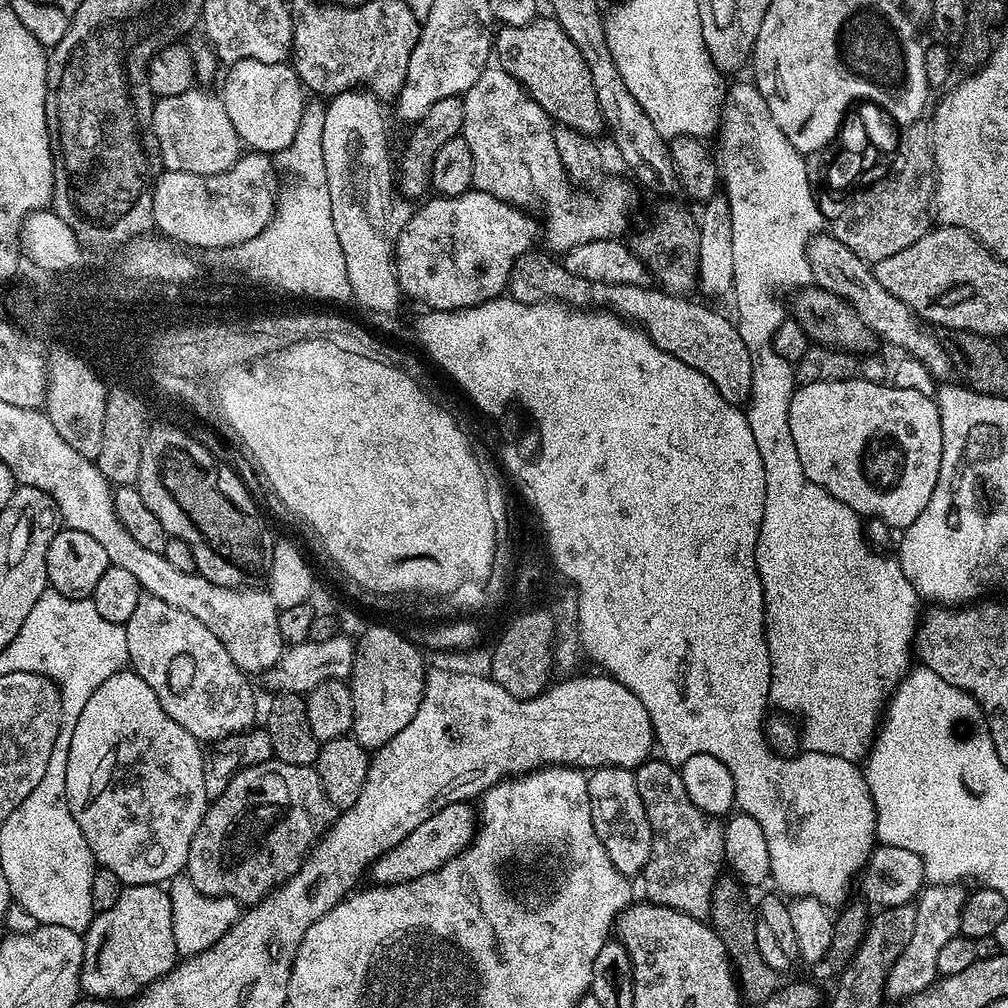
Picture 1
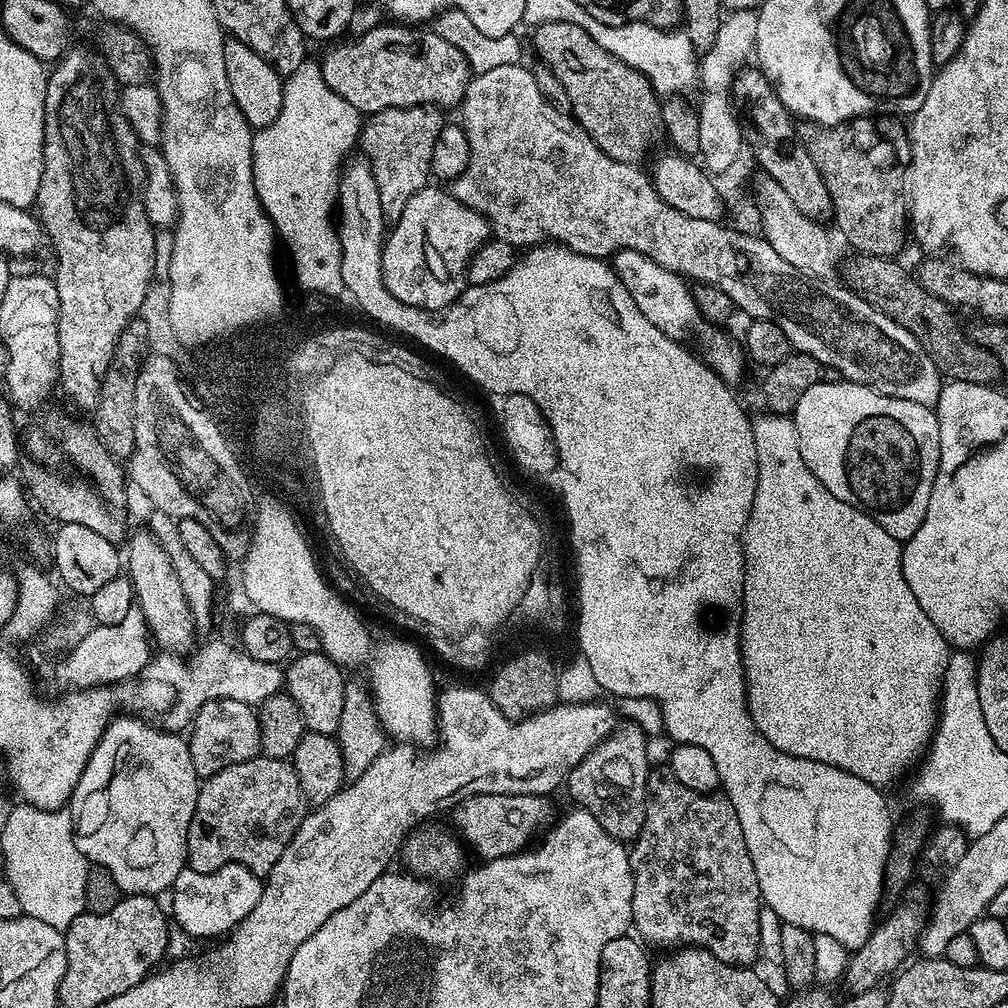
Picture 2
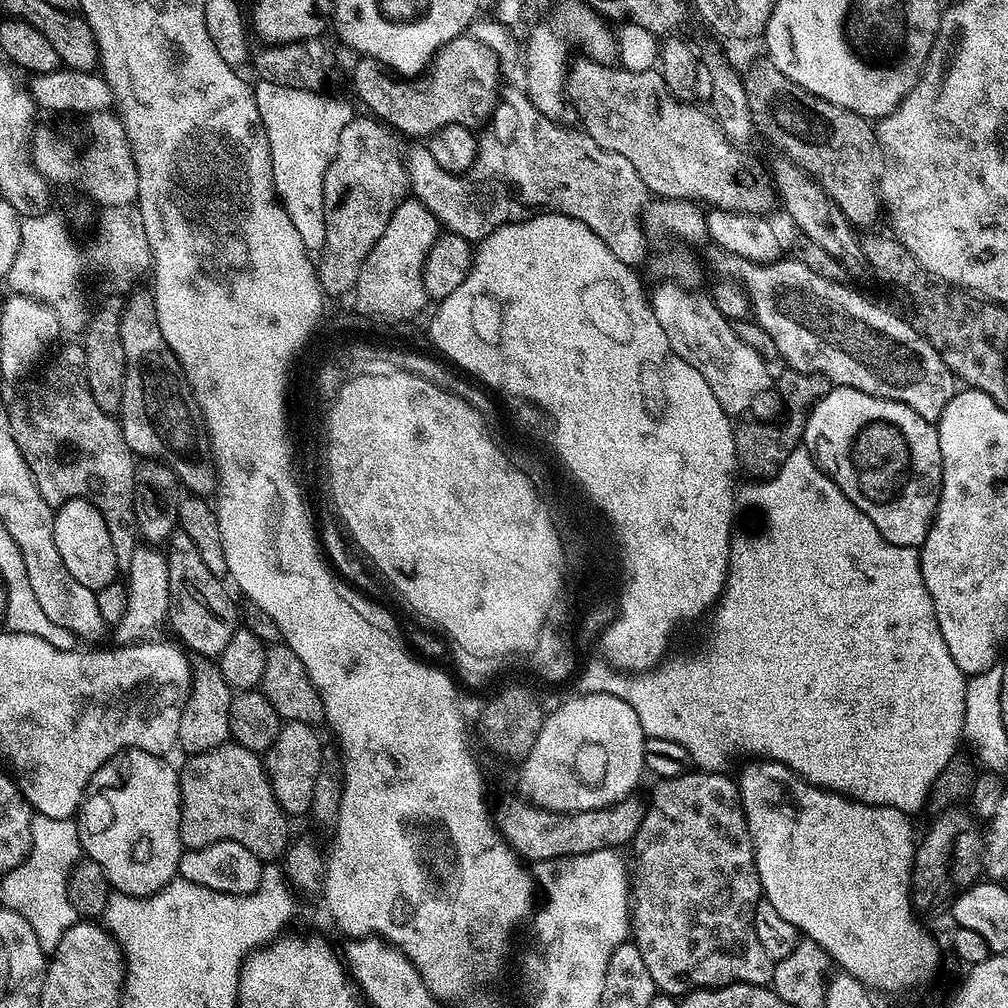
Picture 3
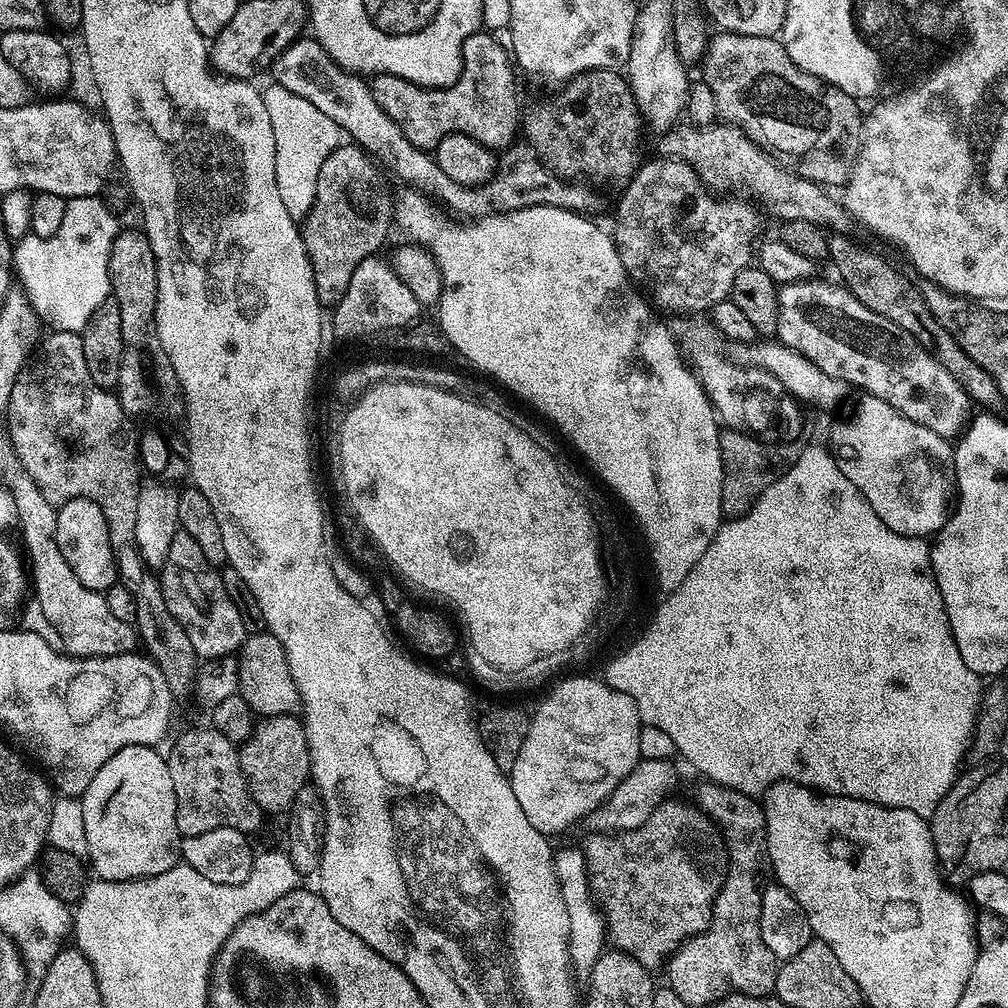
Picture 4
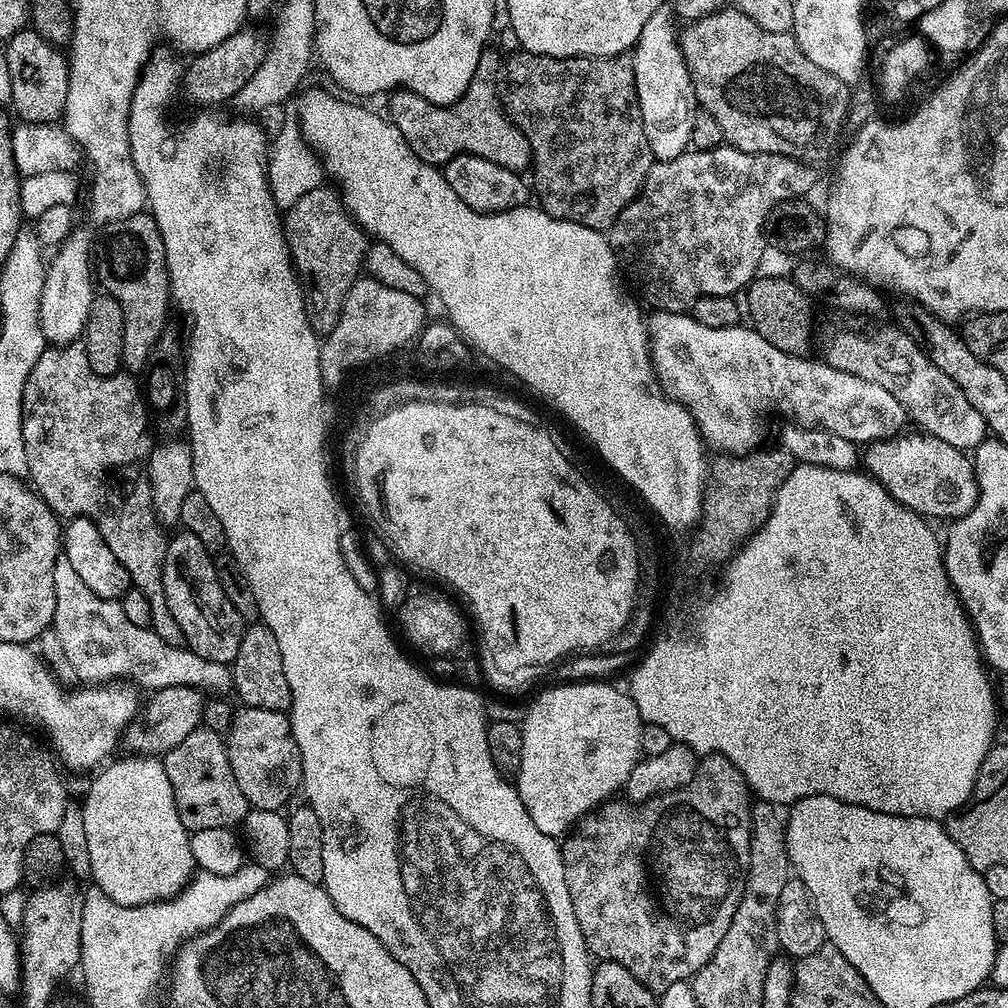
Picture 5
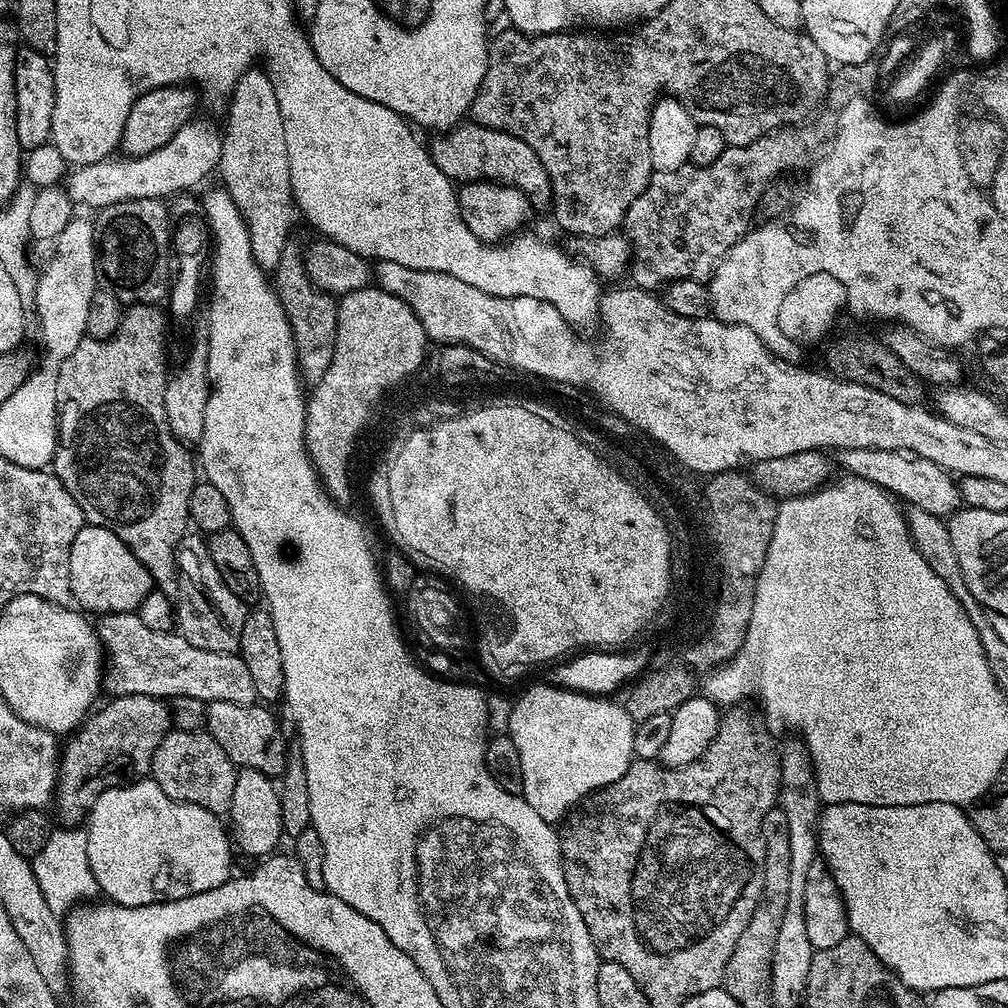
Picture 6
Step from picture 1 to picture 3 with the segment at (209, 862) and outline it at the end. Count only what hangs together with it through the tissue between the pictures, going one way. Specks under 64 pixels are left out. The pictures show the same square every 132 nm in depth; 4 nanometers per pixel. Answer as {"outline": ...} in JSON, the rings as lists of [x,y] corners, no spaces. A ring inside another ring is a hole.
{"outline":[[[229,742],[205,752],[189,755],[180,773],[180,843],[185,849],[205,848],[214,842],[238,842],[262,862],[276,862],[285,855],[290,843],[290,817],[282,810],[272,789],[265,761],[257,753]]]}

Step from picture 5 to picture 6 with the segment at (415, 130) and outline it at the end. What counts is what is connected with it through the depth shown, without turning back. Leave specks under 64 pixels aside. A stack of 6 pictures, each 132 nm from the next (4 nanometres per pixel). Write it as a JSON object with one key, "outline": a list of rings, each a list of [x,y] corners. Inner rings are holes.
{"outline":[[[461,122],[431,138],[430,151],[434,166],[438,166],[448,180],[494,180],[501,184],[513,184],[522,190],[522,194],[526,194],[526,198],[530,198],[533,209],[552,208],[552,179],[546,174],[546,166],[542,166],[538,154],[534,154],[534,150],[530,150],[522,138],[514,138],[514,134],[506,134],[475,122]]]}

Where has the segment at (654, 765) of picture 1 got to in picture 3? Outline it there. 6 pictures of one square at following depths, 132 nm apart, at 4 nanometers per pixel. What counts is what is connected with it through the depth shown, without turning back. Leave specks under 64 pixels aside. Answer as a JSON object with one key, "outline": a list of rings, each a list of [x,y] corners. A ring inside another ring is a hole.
{"outline":[[[689,770],[674,778],[660,778],[652,788],[652,797],[646,800],[642,826],[638,826],[630,851],[630,940],[638,946],[650,978],[654,978],[657,989],[663,995],[673,998],[683,997],[697,988],[723,988],[725,984],[763,984],[771,985],[774,974],[774,961],[758,942],[758,930],[754,930],[756,905],[762,899],[762,889],[756,869],[756,846],[748,829],[748,819],[744,804],[740,800],[740,786],[720,770]]]}

